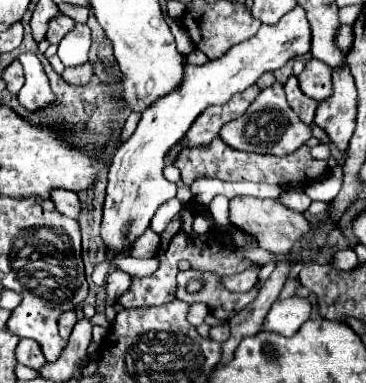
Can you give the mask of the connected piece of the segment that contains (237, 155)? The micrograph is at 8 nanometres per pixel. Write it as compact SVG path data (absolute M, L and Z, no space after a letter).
M215 138L215 142L207 146L197 146L197 148L187 148L181 152L177 158L177 168L181 172L181 180L189 186L193 178L197 176L209 176L209 178L219 178L223 182L267 182L267 184L277 184L277 186L299 186L305 182L305 162L311 160L309 146L301 146L295 150L291 156L275 158L275 156L259 156L259 154L247 154L229 148L227 144L221 142L221 138Z

